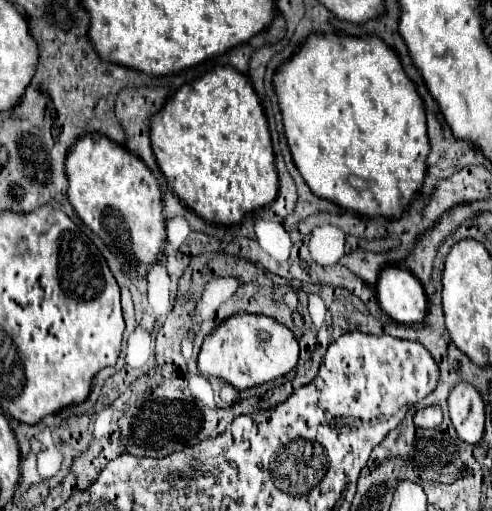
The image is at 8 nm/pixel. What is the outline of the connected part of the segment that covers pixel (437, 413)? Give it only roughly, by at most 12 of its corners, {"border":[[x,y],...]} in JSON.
{"border":[[441,406],[415,412],[415,424],[437,428],[443,420]]}

